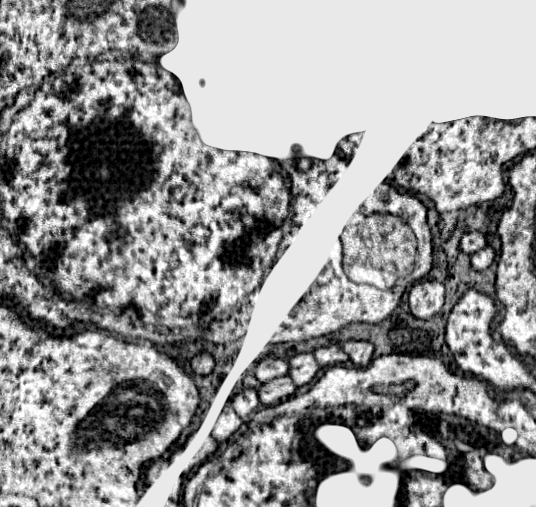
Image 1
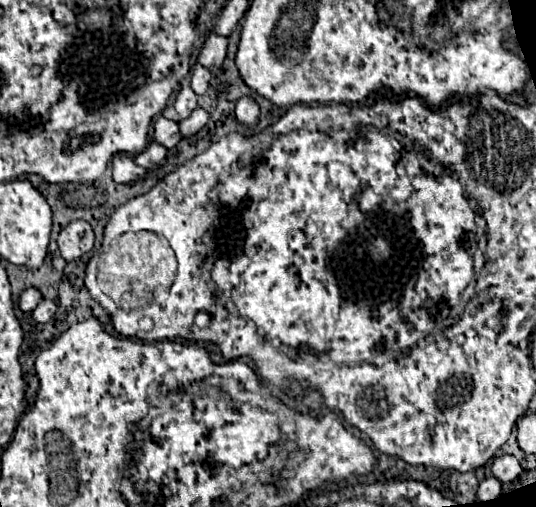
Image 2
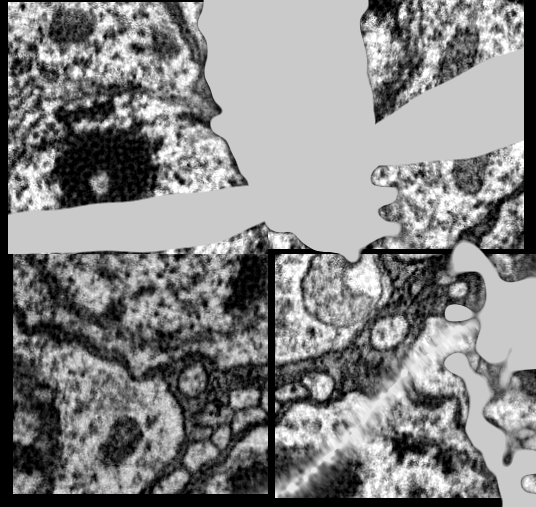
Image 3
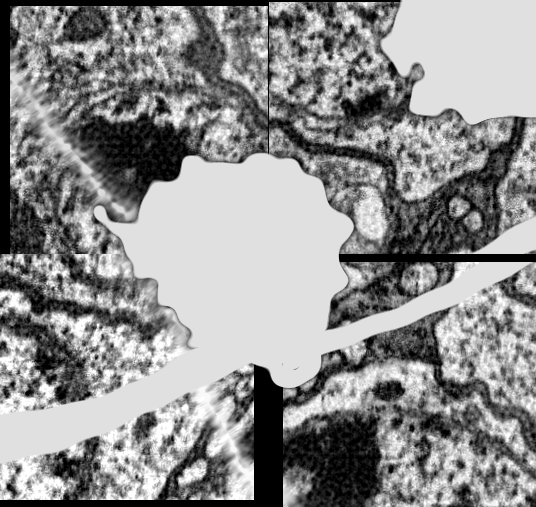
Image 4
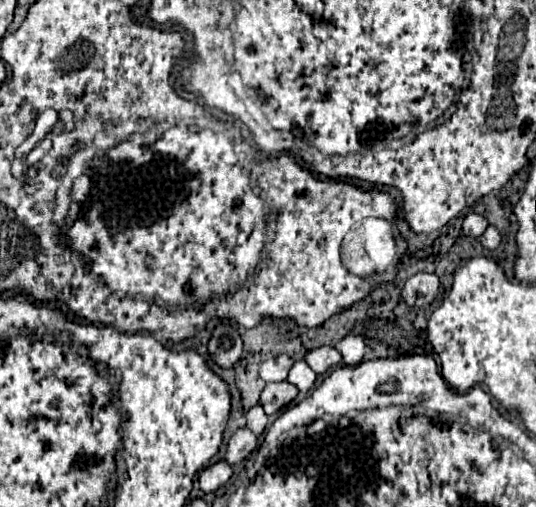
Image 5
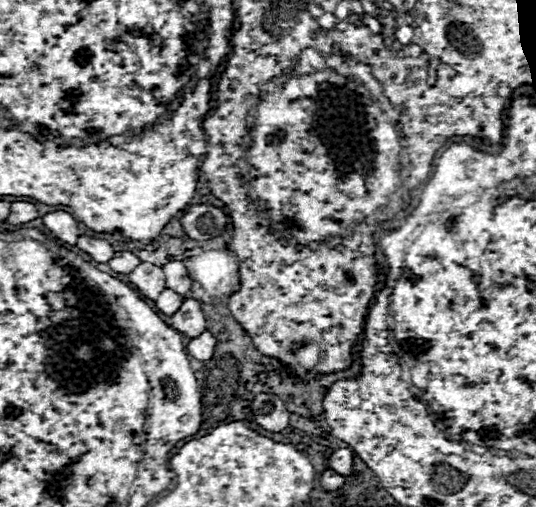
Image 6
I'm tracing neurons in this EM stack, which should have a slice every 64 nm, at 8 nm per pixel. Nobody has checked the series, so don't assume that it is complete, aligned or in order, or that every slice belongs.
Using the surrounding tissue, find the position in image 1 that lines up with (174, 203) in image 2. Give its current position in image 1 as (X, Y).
(326, 306)

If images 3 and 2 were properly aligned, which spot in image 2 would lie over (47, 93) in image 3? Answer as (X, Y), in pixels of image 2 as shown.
(458, 313)

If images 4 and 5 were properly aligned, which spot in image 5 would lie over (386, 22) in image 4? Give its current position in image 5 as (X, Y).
(391, 40)

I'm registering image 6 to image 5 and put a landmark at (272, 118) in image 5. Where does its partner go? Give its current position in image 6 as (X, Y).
(428, 249)

